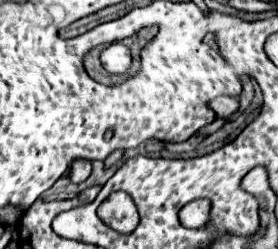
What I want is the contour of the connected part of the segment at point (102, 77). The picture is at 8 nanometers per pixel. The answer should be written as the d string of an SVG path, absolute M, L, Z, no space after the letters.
M96 46L92 48L86 56L84 56L84 68L88 72L88 76L100 84L120 84L124 82L124 76L114 76L110 72L106 72L100 64L100 52L104 50L104 46Z

